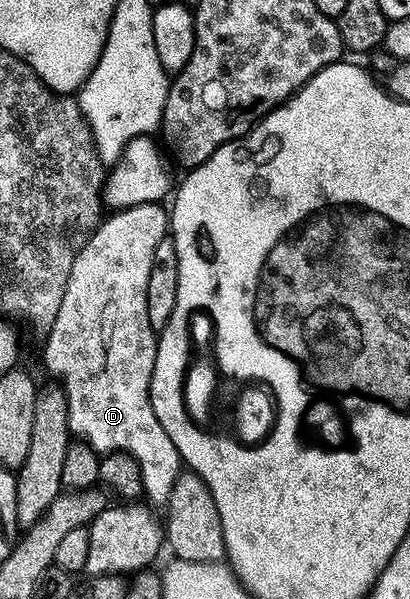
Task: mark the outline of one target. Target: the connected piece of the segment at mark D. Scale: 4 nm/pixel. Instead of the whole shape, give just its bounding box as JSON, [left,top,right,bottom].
[44,203,182,503]

